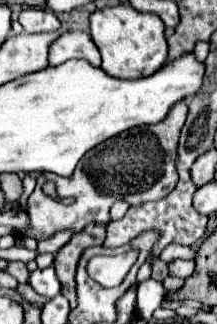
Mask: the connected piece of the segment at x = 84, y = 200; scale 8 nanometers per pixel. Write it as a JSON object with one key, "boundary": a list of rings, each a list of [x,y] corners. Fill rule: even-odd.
{"boundary":[[[178,102],[170,114],[150,126],[138,126],[130,128],[96,148],[84,154],[84,158],[78,162],[74,174],[70,178],[62,178],[56,174],[42,174],[38,178],[38,184],[34,192],[28,198],[26,214],[30,218],[30,226],[24,230],[16,230],[18,236],[28,236],[36,240],[50,238],[54,232],[72,228],[74,232],[80,232],[86,224],[96,222],[96,224],[108,224],[110,222],[110,206],[118,200],[126,200],[128,204],[136,206],[148,200],[160,200],[168,196],[176,182],[178,182],[178,172],[176,172],[176,158],[178,158],[178,138],[180,130],[184,126],[188,114],[186,102]],[[46,180],[52,180],[56,184],[58,196],[64,198],[74,198],[74,204],[62,204],[60,200],[54,200],[42,192],[42,184]]]}

